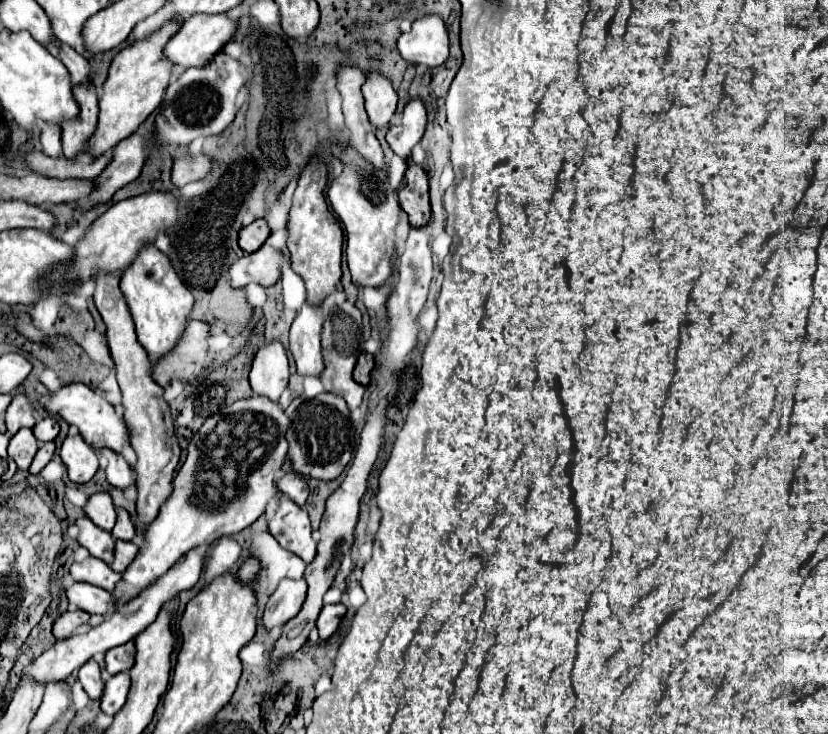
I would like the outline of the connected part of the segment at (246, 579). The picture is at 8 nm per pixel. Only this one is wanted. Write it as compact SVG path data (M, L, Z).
M247 559L247 561L241 565L241 569L239 569L237 575L239 575L239 579L241 579L243 583L253 583L259 569L261 569L261 565L259 565L257 559Z

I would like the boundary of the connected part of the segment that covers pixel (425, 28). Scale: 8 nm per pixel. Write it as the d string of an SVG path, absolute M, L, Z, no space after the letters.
M431 13L431 15L423 15L421 19L413 21L411 31L403 33L397 39L397 49L401 53L401 57L413 65L427 65L427 67L439 67L445 63L445 59L449 57L449 35L445 29L445 23L441 19L441 15Z

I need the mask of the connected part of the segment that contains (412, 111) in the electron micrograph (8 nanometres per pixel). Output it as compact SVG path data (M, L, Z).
M411 99L405 109L399 125L393 125L387 133L389 147L401 157L409 159L411 149L421 141L427 125L427 111L421 99Z

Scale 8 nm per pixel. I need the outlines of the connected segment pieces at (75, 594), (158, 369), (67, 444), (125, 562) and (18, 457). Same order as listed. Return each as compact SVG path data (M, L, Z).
M73 583L67 589L67 599L89 615L107 615L115 607L115 597L109 591L89 583Z
M191 319L187 325L187 333L179 339L179 347L165 355L159 363L153 365L153 379L167 387L173 379L181 383L197 383L197 379L209 369L211 359L207 353L207 339L209 339L209 325Z
M81 435L67 437L63 441L63 447L61 447L59 455L61 455L61 459L63 459L65 467L67 467L69 479L73 483L91 481L91 477L99 469L99 461L97 461L95 449L89 443L85 443L85 439Z
M117 541L117 547L115 547L115 561L111 565L113 571L117 573L123 573L131 561L137 557L139 553L139 547L135 543L123 543L123 541Z
M23 427L19 429L13 437L11 437L11 443L9 443L9 455L13 457L13 461L17 463L19 469L29 469L35 453L39 449L39 443L33 435L31 429Z

